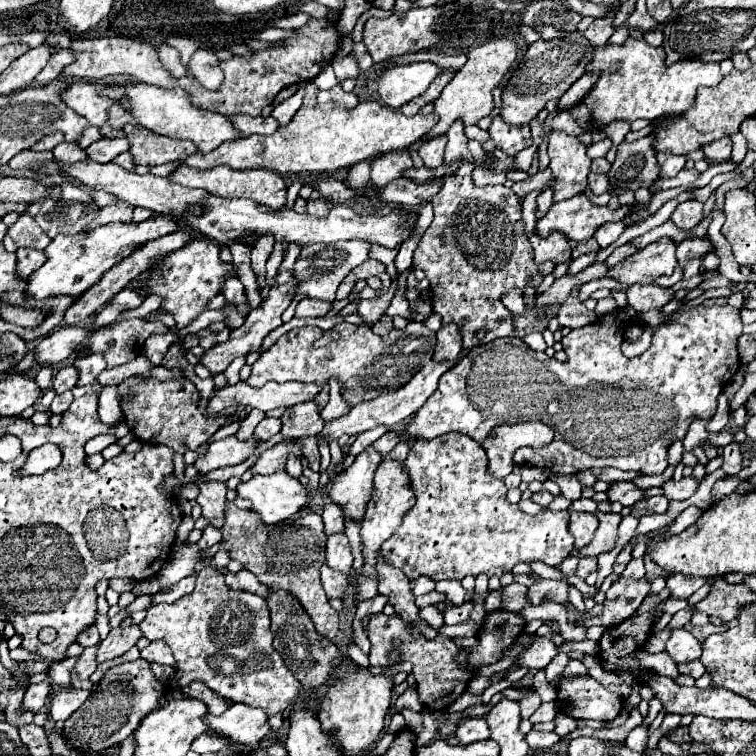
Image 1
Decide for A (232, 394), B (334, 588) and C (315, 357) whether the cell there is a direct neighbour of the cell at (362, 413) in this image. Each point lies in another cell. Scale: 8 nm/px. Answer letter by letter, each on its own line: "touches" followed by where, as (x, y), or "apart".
A: apart
B: apart
C: touches (390, 391)

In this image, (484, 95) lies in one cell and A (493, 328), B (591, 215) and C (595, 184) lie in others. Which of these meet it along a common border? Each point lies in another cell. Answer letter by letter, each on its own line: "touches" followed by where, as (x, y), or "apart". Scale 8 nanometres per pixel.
A: touches (452, 124)
B: apart
C: apart

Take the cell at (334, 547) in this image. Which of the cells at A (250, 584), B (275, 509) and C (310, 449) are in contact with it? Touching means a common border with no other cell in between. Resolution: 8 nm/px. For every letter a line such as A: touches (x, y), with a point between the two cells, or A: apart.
A: apart
B: apart
C: apart

